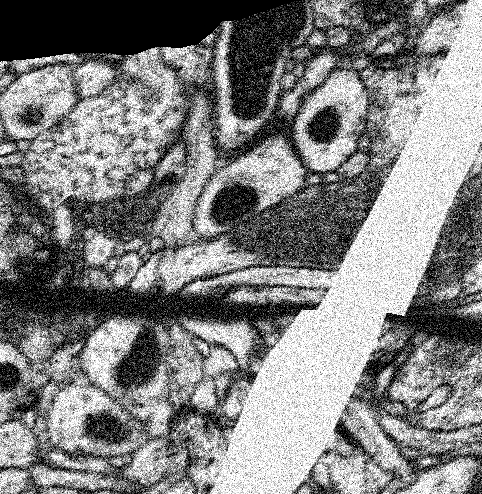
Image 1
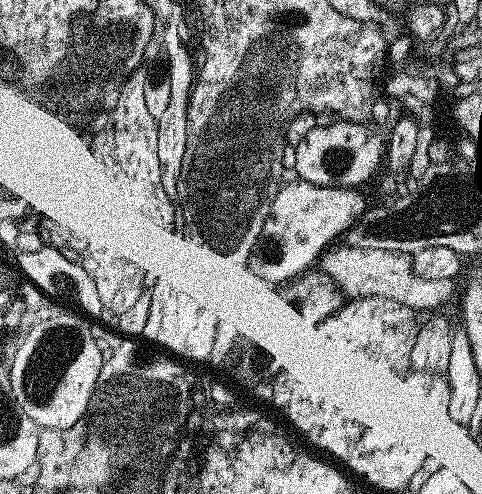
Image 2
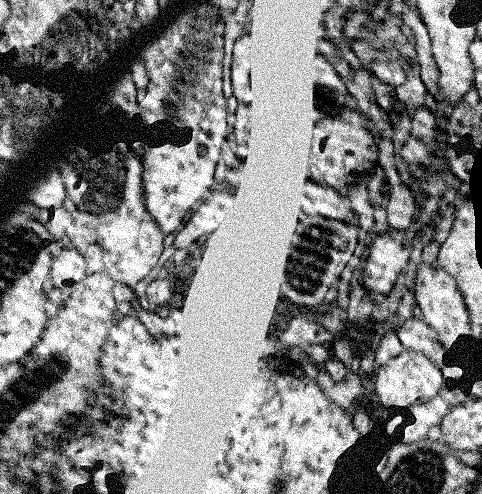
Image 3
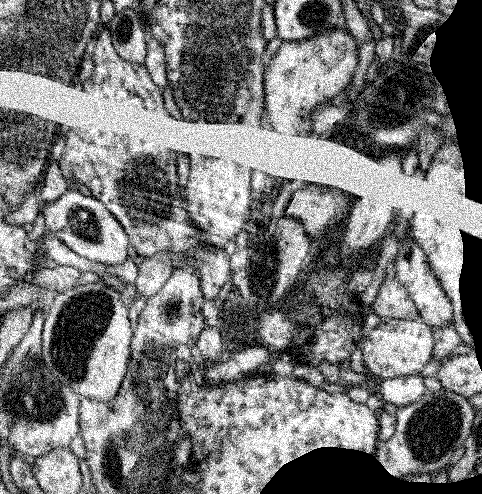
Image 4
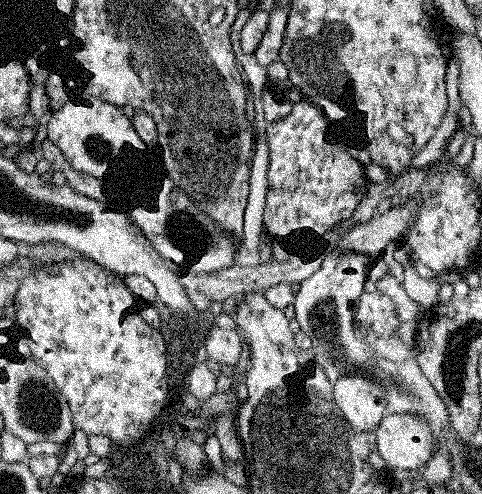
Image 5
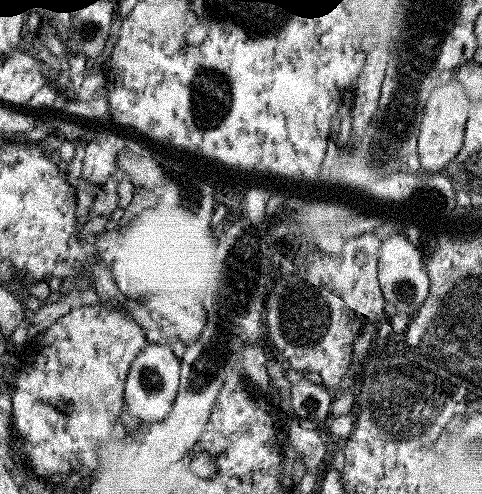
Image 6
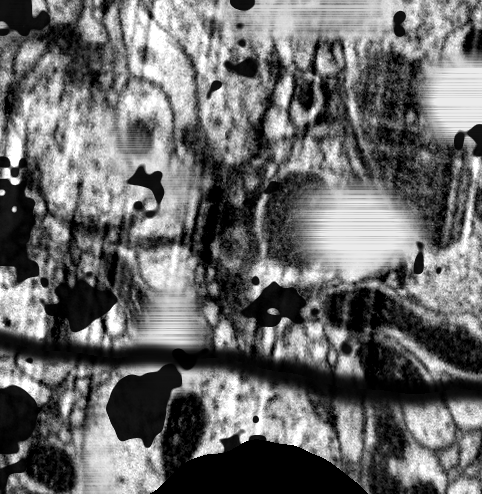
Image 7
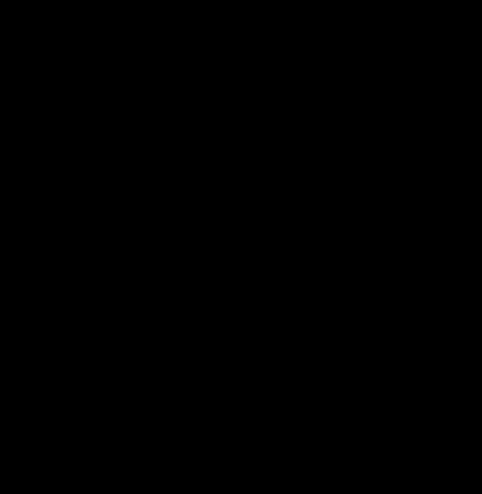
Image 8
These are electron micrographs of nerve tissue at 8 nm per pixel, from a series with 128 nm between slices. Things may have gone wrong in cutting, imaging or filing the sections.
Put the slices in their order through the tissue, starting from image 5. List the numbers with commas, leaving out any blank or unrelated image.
5, 1, 2, 4, 3, 7, 6

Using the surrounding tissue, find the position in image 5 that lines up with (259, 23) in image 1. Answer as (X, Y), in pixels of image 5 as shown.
(6, 205)

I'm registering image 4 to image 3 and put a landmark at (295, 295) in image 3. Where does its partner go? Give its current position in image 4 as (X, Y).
(256, 306)

